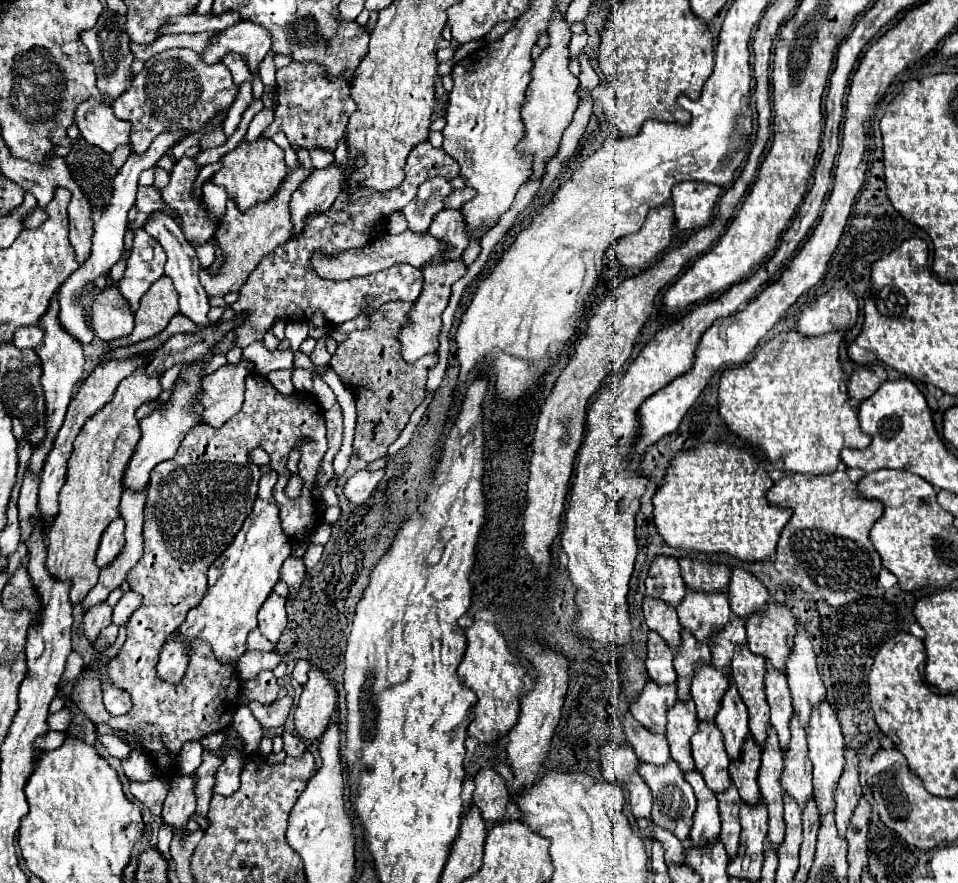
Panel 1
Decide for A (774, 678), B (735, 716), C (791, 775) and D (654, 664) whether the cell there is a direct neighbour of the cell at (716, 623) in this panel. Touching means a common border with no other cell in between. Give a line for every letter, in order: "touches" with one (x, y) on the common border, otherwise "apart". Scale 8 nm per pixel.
A: apart
B: apart
C: apart
D: apart

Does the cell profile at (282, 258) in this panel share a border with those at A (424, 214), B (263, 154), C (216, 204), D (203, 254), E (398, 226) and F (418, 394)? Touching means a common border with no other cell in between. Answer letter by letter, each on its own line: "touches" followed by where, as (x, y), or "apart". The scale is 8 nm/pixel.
A: touches (420, 185)
B: apart
C: apart
D: apart
E: touches (390, 214)
F: touches (388, 302)

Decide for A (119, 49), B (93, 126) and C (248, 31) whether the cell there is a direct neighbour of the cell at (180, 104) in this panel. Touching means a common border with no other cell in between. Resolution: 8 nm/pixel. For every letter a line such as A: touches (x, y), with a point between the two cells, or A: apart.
A: touches (123, 92)
B: touches (123, 120)
C: touches (206, 62)

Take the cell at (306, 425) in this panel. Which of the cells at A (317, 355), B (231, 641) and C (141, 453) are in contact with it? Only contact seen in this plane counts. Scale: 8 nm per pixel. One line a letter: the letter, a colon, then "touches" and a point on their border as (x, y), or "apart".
A: apart
B: touches (207, 584)
C: touches (174, 454)

